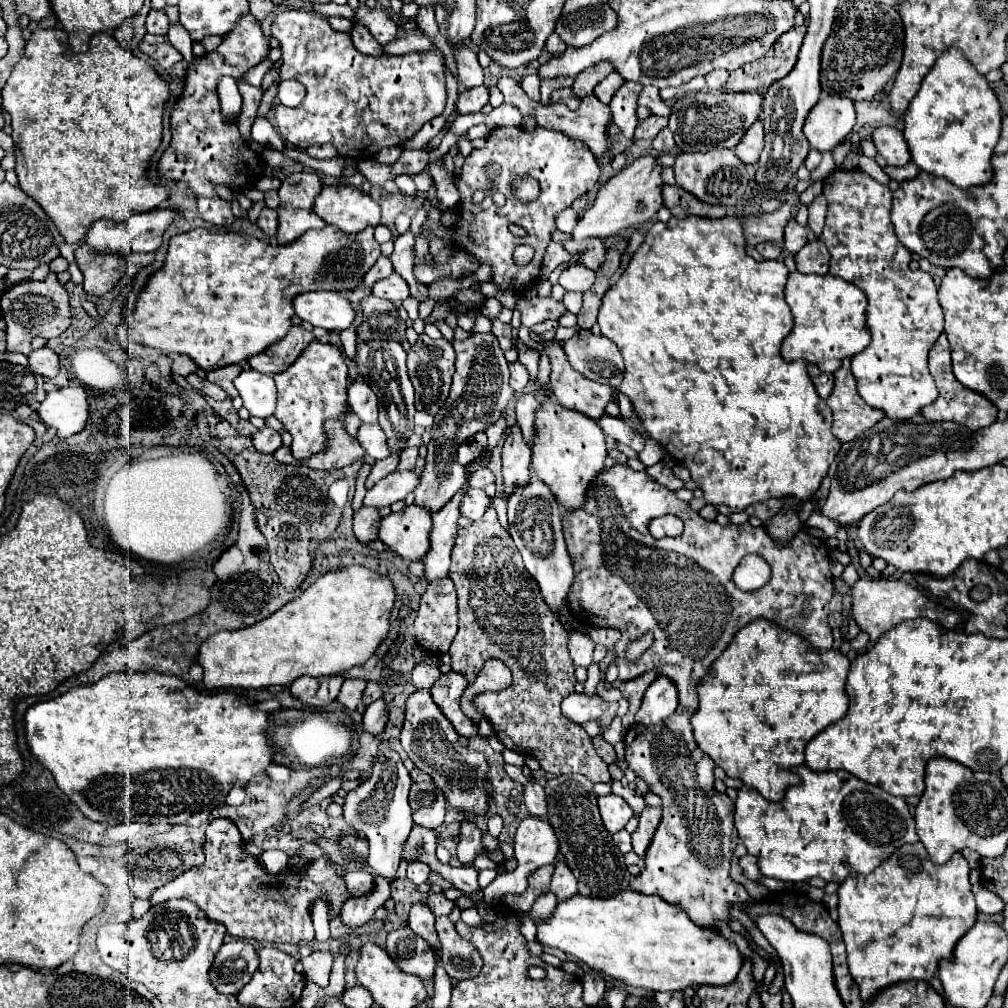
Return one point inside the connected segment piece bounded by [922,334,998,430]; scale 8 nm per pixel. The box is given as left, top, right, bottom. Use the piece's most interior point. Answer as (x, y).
(956, 402)

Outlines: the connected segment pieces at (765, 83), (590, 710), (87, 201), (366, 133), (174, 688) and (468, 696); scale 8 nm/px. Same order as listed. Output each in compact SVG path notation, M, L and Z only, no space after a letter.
M808 22L790 28L786 34L782 34L782 38L778 38L778 42L774 42L774 46L766 56L762 56L758 62L750 62L734 70L734 74L730 74L726 84L728 90L730 92L764 90L778 78L784 78L794 68L806 30L808 30Z
M570 694L562 700L562 714L576 724L584 724L588 720L600 720L604 728L610 726L618 710L618 702L606 702L602 696L588 696L588 694Z
M40 28L32 34L32 38L26 42L24 56L20 62L14 66L6 86L2 88L2 108L10 114L10 124L12 124L12 140L16 146L16 166L15 172L18 177L19 187L34 198L42 210L52 218L56 224L58 232L64 236L66 242L82 242L86 236L86 230L92 222L108 218L114 222L124 222L134 214L142 214L146 210L158 208L170 194L170 188L162 184L152 184L146 180L146 170L148 170L148 160L156 152L160 140L162 140L162 114L164 114L164 102L168 98L168 84L156 74L156 70L142 58L130 54L122 46L118 46L118 40L112 38L110 34L94 34L90 40L88 52L72 52L68 44L68 34L62 28Z
M286 10L276 14L272 22L272 36L282 46L280 80L298 80L306 86L306 98L300 106L278 106L274 114L280 136L296 148L308 148L328 142L344 158L372 160L376 158L380 148L402 146L416 132L420 132L426 122L440 116L446 108L444 54L438 50L410 52L402 56L366 56L354 50L348 32L332 30L328 20L316 12L300 10Z
M112 672L100 678L94 684L72 688L66 694L38 702L30 706L24 714L24 730L26 730L26 742L36 762L40 762L56 780L58 788L78 806L78 810L94 820L94 822L106 822L106 824L122 824L122 822L164 822L164 824L184 824L190 816L198 812L212 812L214 808L222 806L226 802L228 790L234 786L246 786L252 776L262 774L270 762L272 752L268 744L268 736L264 734L268 728L268 714L254 710L250 702L238 698L232 692L222 694L200 694L192 686L188 686L184 680L178 680L178 676L164 676L158 672Z
M486 660L484 666L482 666L482 670L478 672L476 680L464 690L462 712L466 716L470 716L470 720L474 720L476 724L480 724L482 718L480 718L478 710L474 710L472 698L484 691L506 689L506 686L510 686L510 684L512 684L512 672L510 672L510 668L504 662L500 662L500 660Z

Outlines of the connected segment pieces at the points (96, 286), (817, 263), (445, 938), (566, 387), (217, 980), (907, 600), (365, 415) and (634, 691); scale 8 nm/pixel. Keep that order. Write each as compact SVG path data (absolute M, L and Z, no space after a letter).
M86 244L78 246L76 262L84 274L84 290L96 296L112 290L126 272L126 264L120 254L100 256L98 252L90 250Z
M812 240L798 254L794 254L794 260L796 270L802 274L826 274L830 256L820 240Z
M448 916L436 920L436 932L440 938L440 966L446 974L456 980L478 976L482 970L482 958L478 950L456 932Z
M550 340L550 342L542 342L542 350L538 350L538 354L546 352L546 356L550 358L550 364L552 364L552 374L550 374L550 392L556 396L558 404L568 408L568 410L576 410L592 420L600 418L606 410L606 404L612 400L612 388L606 386L606 384L598 384L594 380L588 380L586 376L578 374L568 362L566 362L566 356L564 356L564 350L562 350L562 344L556 342L556 340Z
M232 940L218 950L208 978L224 996L236 996L246 986L258 968L256 950L244 940Z
M862 578L862 580L858 580L856 586L852 588L852 616L858 622L858 626L870 634L868 648L874 646L874 642L880 638L880 634L884 634L894 624L898 624L906 618L928 616L928 618L934 618L946 630L956 628L956 624L962 620L962 614L956 610L950 610L950 608L938 610L938 606L932 606L932 602L924 602L924 594L916 586L912 586L900 578L878 578L878 580Z
M366 382L350 384L348 404L364 424L378 424L378 398Z
M650 670L650 672L646 672L646 674L642 674L640 678L634 678L634 680L630 680L630 682L624 682L624 684L620 686L620 692L622 692L624 698L630 702L630 710L628 710L628 714L622 718L622 726L624 726L624 728L630 728L630 726L634 724L634 714L636 714L638 708L640 708L640 702L642 702L642 698L644 698L644 692L646 692L646 688L648 688L656 678L658 678L658 674L656 674L654 670Z

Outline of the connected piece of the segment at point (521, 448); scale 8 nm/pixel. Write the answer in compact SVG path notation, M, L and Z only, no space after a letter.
M518 426L512 428L502 448L502 480L504 480L504 498L510 498L516 490L530 484L530 446L522 440Z

